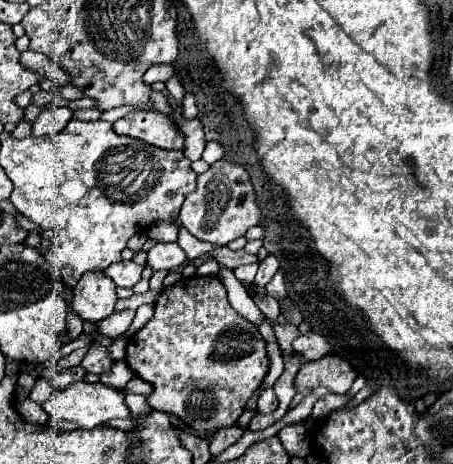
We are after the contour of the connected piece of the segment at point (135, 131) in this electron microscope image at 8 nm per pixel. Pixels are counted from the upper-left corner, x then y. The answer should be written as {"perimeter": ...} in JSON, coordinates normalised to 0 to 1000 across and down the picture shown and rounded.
{"perimeter":[[[298,239],[249,265],[249,282],[263,291],[311,300],[355,321],[400,321],[408,295],[391,282],[377,256],[351,239]]]}

